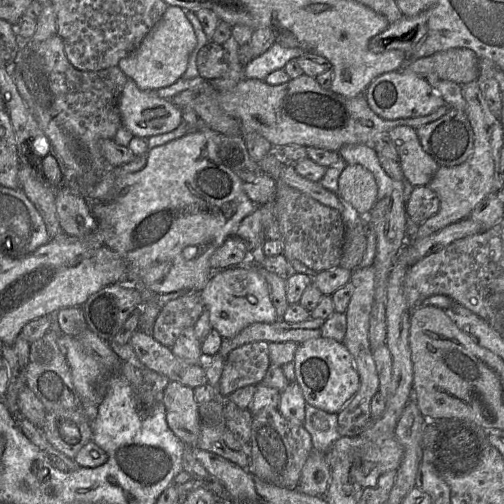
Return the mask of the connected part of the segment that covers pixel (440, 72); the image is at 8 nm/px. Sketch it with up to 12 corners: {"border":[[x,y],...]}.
{"border":[[453,48],[405,68],[460,85],[479,75],[479,58]]}

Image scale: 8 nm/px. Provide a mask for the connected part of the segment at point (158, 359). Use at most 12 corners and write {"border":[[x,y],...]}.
{"border":[[136,330],[129,340],[145,368],[192,389],[208,384],[189,364]]}

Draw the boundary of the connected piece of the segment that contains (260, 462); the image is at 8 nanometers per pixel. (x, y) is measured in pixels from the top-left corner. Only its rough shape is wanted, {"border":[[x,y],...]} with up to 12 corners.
{"border":[[278,409],[253,415],[249,472],[296,490],[312,440]]}

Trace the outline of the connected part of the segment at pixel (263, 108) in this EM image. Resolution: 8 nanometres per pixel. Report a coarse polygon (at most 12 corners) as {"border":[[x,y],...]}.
{"border":[[305,74],[275,86],[243,78],[219,92],[243,137],[274,150],[374,148],[450,110],[385,120]]}

